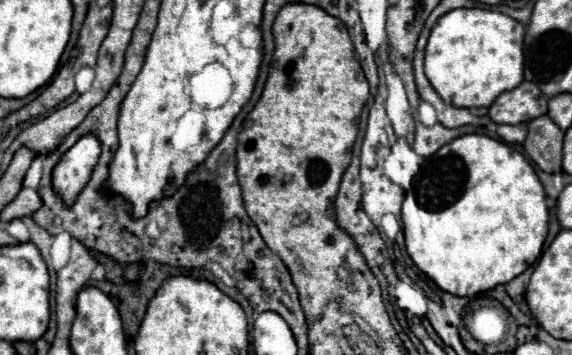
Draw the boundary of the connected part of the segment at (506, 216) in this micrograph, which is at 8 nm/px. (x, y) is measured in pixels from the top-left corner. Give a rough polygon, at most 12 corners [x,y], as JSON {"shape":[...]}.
{"shape":[[470,133],[424,159],[402,223],[414,265],[474,297],[540,257],[546,193]]}

